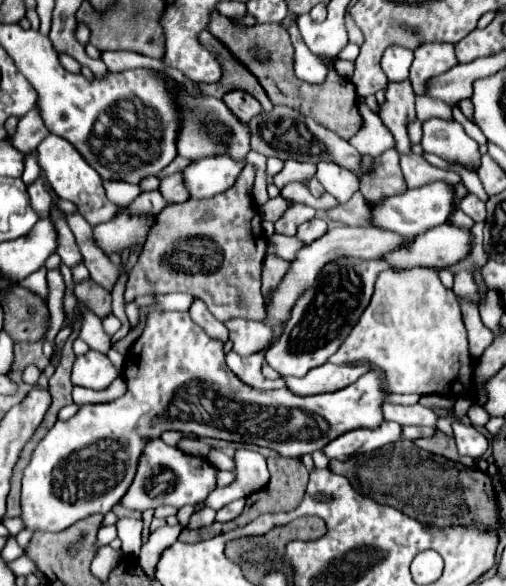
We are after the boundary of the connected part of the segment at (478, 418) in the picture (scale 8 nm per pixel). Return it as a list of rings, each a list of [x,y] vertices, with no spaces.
[[[473,404],[470,407],[467,415],[470,418],[471,424],[475,427],[485,426],[490,419],[490,416],[485,409],[477,404]]]

